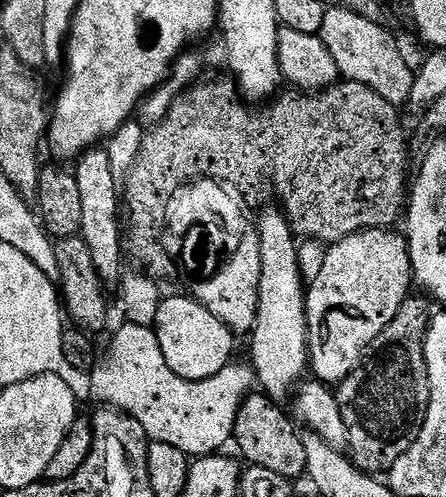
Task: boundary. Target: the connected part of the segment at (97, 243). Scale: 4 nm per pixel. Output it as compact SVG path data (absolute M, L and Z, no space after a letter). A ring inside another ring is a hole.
M93 147L85 149L75 162L74 172L78 179L78 195L82 195L82 223L79 236L84 238L94 255L94 267L105 290L119 286L122 281L120 273L120 245L122 249L122 197L118 192L118 179L112 170L112 159L107 148Z

